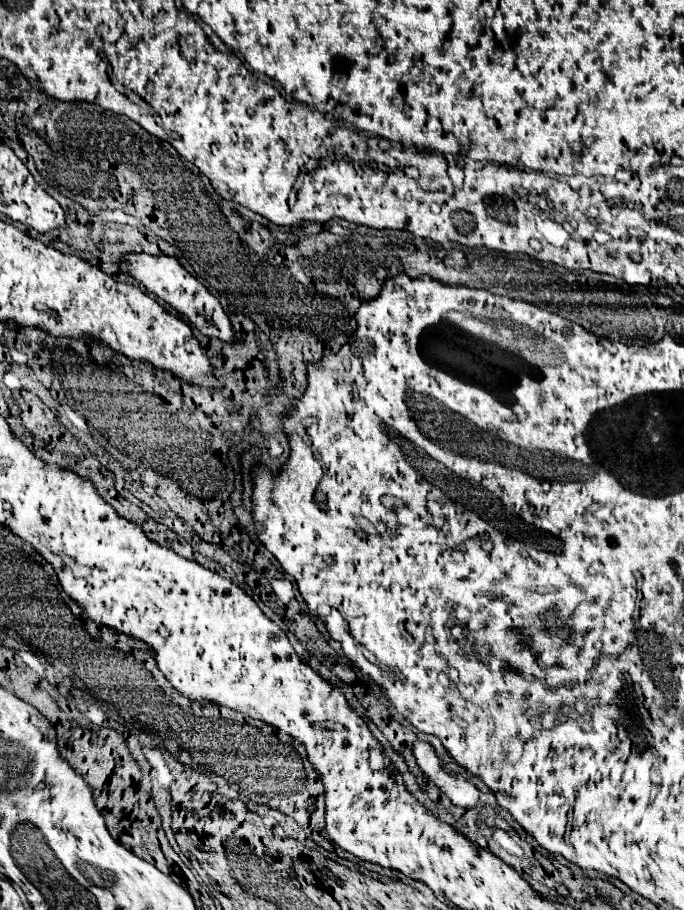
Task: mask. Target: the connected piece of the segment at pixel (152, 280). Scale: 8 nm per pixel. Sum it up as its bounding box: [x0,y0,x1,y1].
[120,252,238,344]

